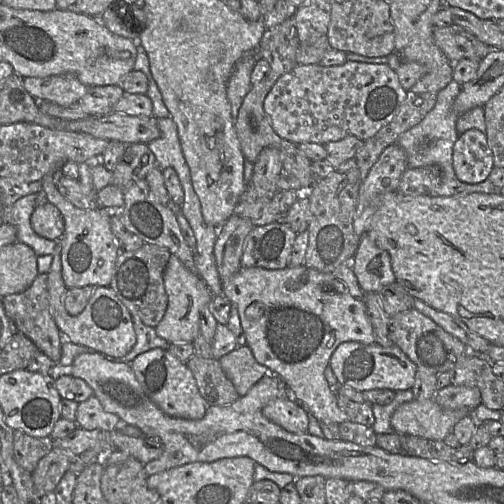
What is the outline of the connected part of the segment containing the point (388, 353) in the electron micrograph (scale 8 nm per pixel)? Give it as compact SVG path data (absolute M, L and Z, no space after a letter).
M348 341L339 344L330 357L329 366L338 381L338 386L348 386L357 391L389 389L398 392L409 390L414 385L417 372L416 365L398 346L383 347L376 342L362 344Z

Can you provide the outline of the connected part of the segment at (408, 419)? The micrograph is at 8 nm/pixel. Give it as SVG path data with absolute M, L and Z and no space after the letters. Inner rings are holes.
M434 399L412 400L401 404L391 416L391 426L399 435L443 441L457 422L469 415L469 409L450 410L439 406Z

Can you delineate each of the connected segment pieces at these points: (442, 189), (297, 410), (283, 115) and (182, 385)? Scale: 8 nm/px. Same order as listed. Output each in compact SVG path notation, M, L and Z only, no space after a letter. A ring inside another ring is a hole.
M452 80L445 88L437 92L436 104L433 109L415 126L402 133L396 143L399 144L407 155L407 168L426 167L437 164L442 170L440 184L429 195L452 196L467 195L469 193L501 193L502 189L496 187L488 178L482 182L468 184L460 181L453 167L453 146L457 140L456 121L458 115L453 111L453 103L459 94L461 85Z
M292 396L270 401L263 407L262 414L288 432L305 434L308 431L308 411Z
M346 61L338 66L299 65L278 78L264 100L274 131L294 144L325 145L355 136L363 141L391 122L405 101L405 91L387 64Z
M154 348L138 355L131 368L146 396L166 415L188 420L199 420L208 406L200 395L196 380L187 367L169 349Z

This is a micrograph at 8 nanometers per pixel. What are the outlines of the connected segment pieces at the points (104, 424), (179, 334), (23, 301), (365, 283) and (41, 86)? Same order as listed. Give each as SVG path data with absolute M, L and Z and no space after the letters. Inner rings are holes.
M95 396L78 404L75 422L78 427L85 430L98 429L102 432L114 431L121 425L120 418L113 413L106 412Z
M171 254L166 265L164 287L168 297L166 313L155 328L157 335L168 343L193 343L200 334L200 314L213 299L214 295L197 273L191 272L174 255Z
M39 273L28 289L7 295L2 300L6 315L13 328L31 339L38 350L47 355L54 363L59 363L63 336L51 314L47 277L47 274Z
M368 234L360 238L351 267L364 293L377 293L384 286L396 282L389 253L378 247Z
M72 74L24 77L23 84L37 101L50 101L60 106L77 103L89 89Z

